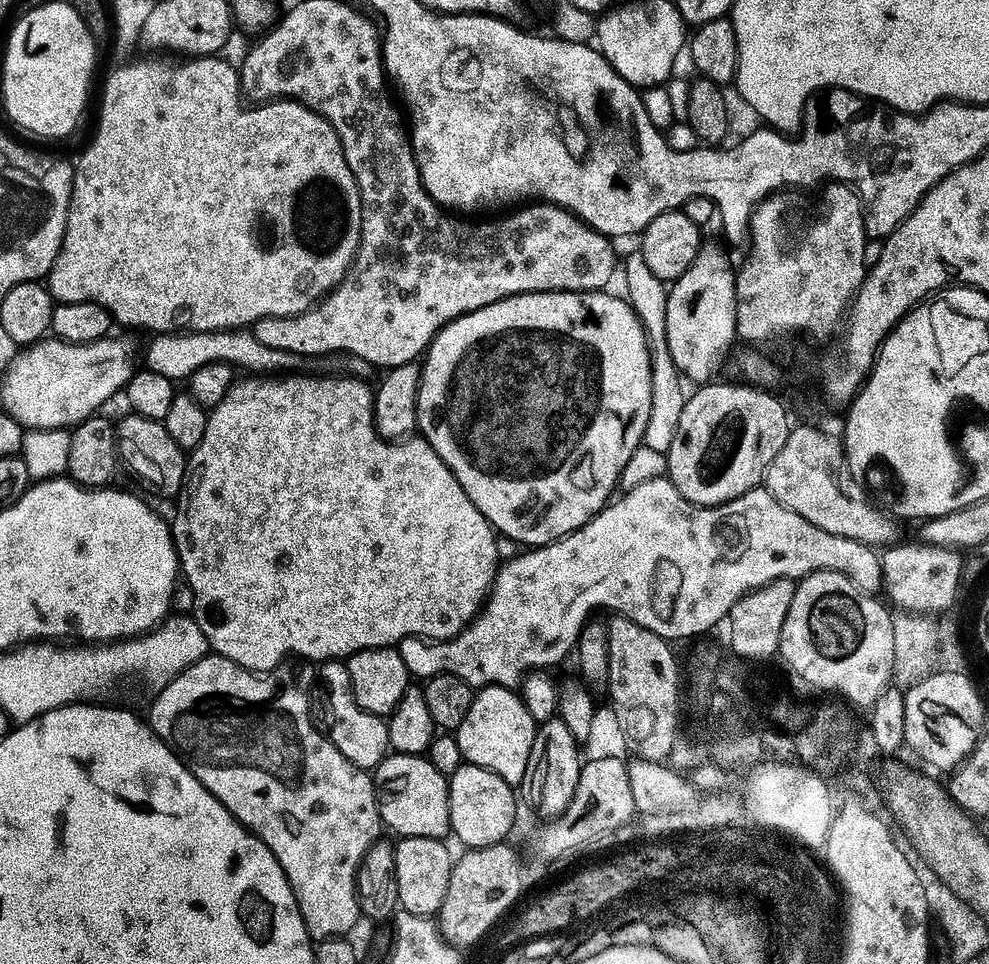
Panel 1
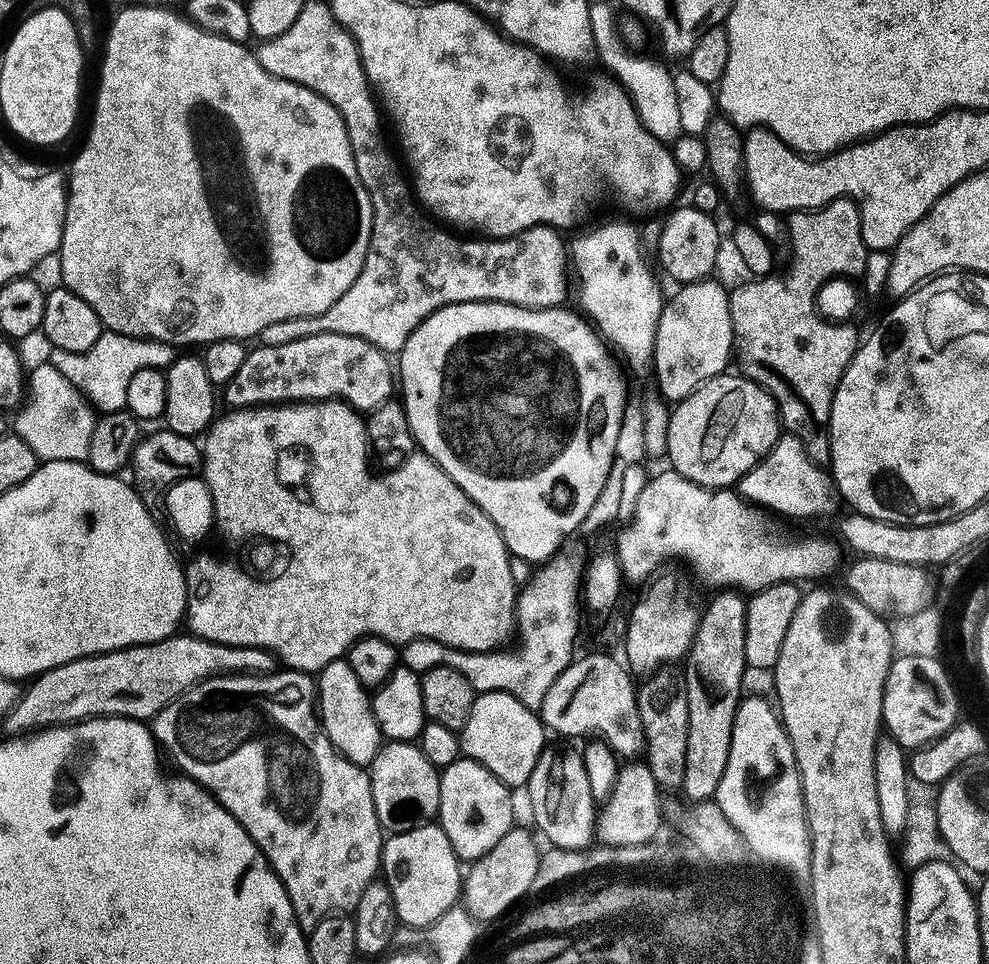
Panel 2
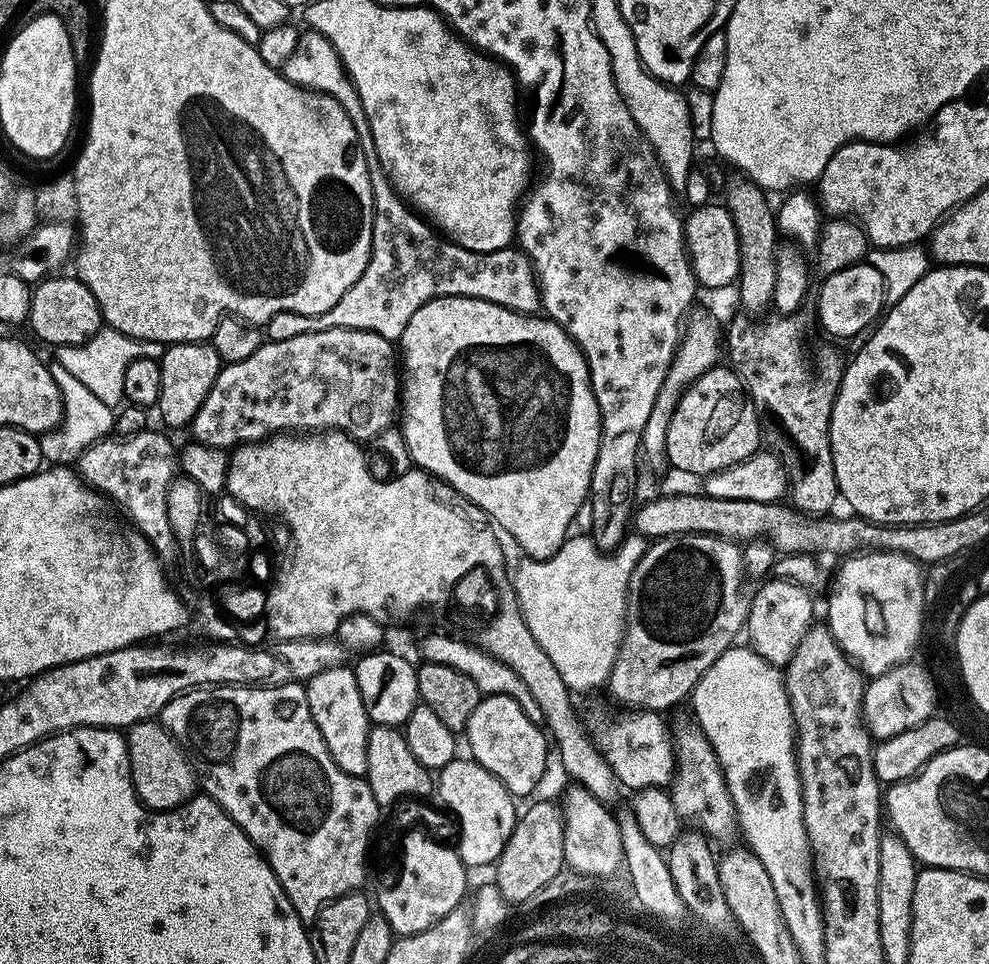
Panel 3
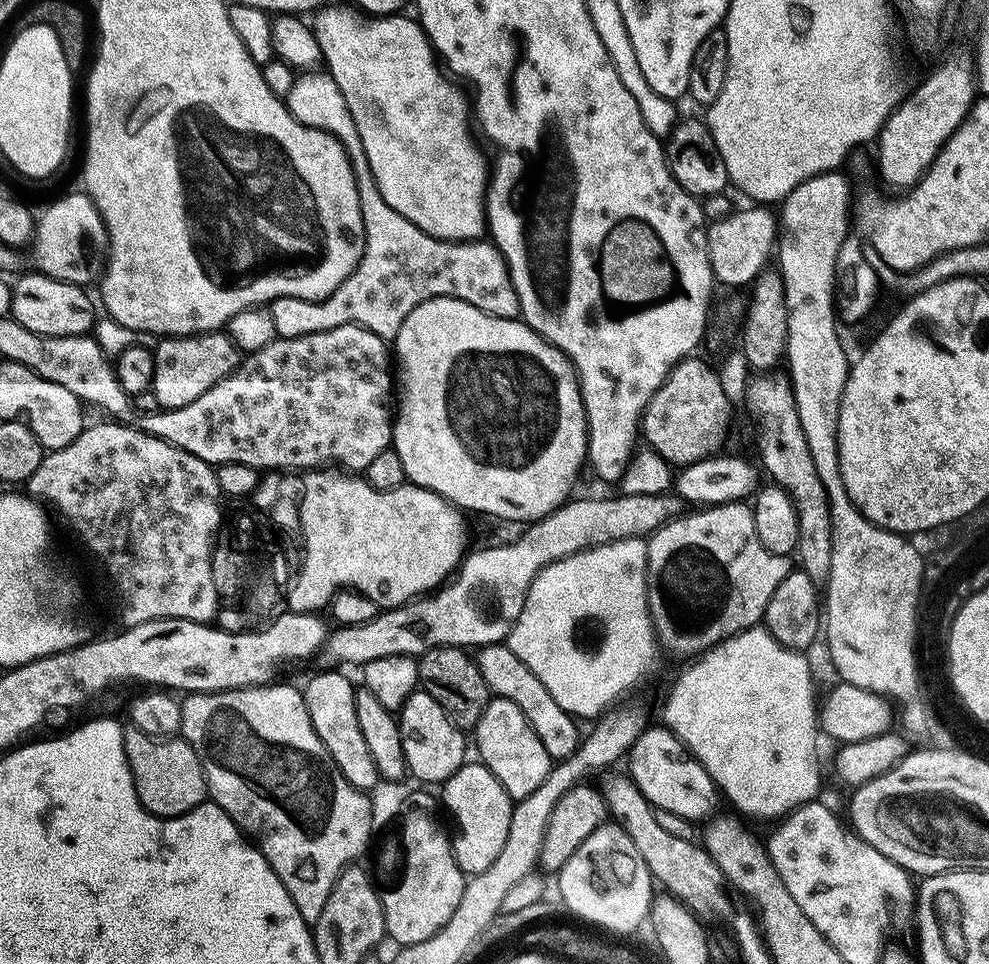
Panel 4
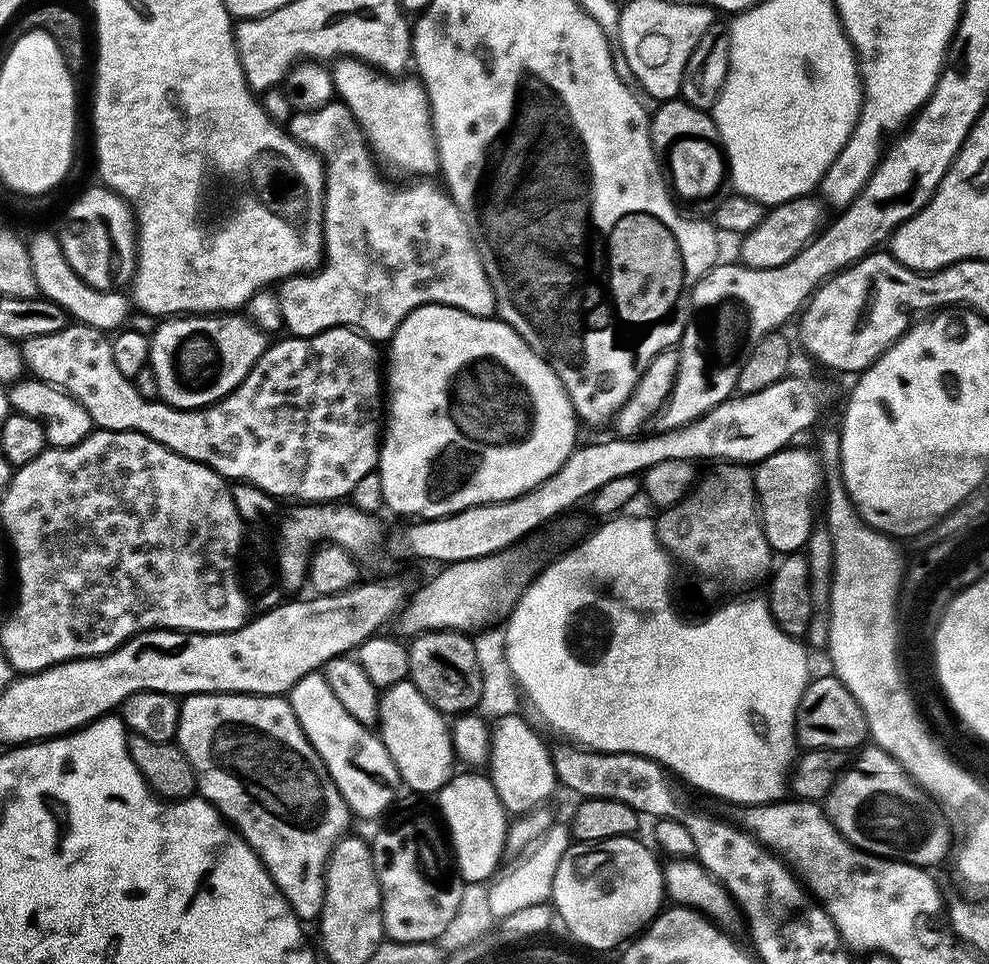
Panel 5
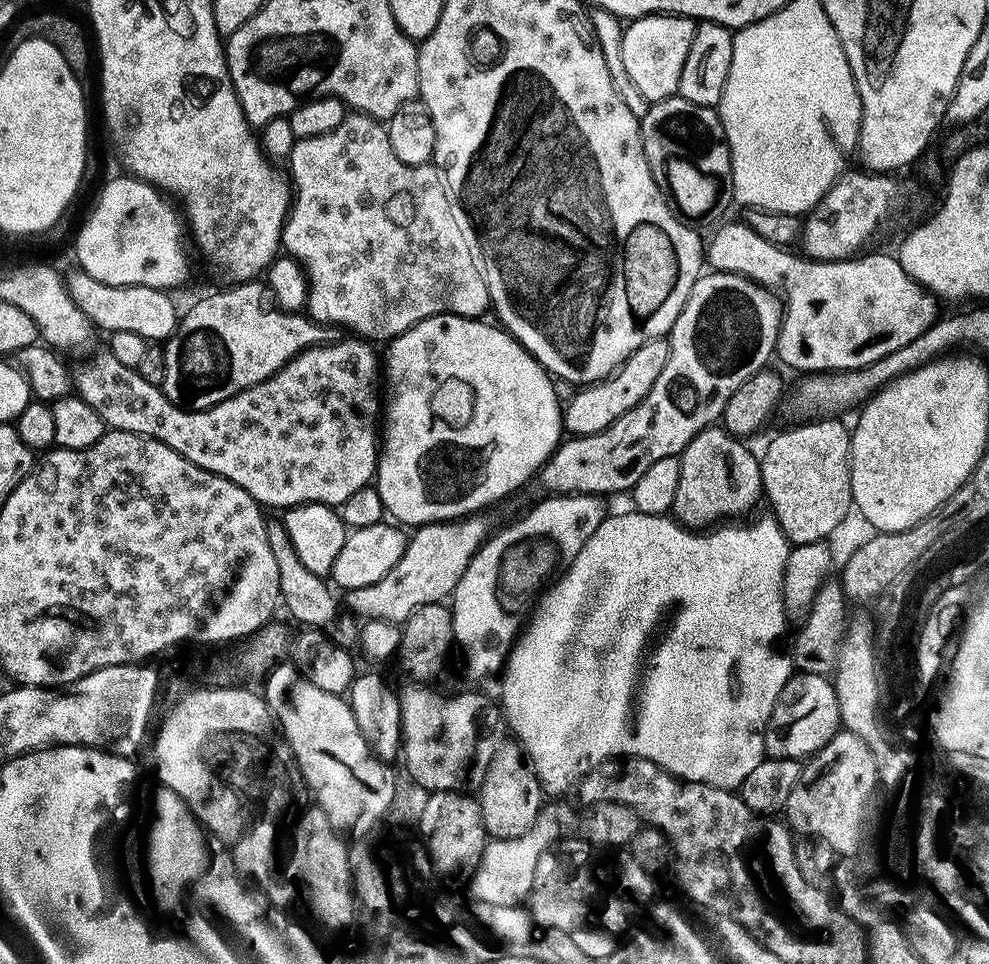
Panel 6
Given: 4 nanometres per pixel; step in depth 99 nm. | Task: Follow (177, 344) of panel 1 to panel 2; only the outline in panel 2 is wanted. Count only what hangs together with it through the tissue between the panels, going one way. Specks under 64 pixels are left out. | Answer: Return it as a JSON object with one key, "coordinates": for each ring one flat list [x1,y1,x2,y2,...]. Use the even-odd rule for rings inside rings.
{"coordinates":[[105,331,104,336,98,338,98,343,91,350,86,350,86,354,70,354,66,350,55,350,51,364,70,385,81,392,97,413,107,414,127,409,126,389,134,379,134,374,138,374,138,370,167,370,177,359,178,352,173,345]]}

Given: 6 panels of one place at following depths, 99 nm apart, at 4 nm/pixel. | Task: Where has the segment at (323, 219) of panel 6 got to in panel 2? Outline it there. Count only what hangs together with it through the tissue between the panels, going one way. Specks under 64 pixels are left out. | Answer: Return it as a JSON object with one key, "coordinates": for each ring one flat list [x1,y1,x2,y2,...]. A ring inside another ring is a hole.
{"coordinates":[[305,3,302,14,298,14,298,22,294,22,294,26,290,26,290,30,282,34,282,38,265,40,259,47,260,64,270,75,314,90,331,102,342,114,350,134,354,158,358,162,358,174,374,206,372,241,366,258,366,266,358,282,354,282,354,286,350,286,350,290,342,294,340,301,325,316,294,318,290,322,278,322,270,326,263,334,263,347,286,346,290,342,298,342,307,336,342,334,362,338,383,352,399,354,403,352,406,342,410,342,414,330,418,330,422,322,426,322,435,312,446,306,516,304,519,308,538,309,558,308,567,301,564,299,568,296,568,276,570,280,570,250,566,242,564,244,560,238,559,231,541,226,531,228,529,232,523,232,520,236,509,240,461,238,449,231,447,227,441,226,435,219,425,215,414,195,413,185,405,169,402,164,402,169,400,169,395,154,388,149,388,144,384,141,384,124,380,121,382,108,372,91,372,85,368,82,368,75,358,46,352,35,334,18,331,7,327,3]]}

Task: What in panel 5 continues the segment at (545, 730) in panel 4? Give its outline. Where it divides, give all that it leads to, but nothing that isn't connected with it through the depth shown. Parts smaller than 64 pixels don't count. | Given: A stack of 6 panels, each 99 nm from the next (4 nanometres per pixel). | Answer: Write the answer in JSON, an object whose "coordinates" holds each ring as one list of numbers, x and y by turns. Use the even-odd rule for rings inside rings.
{"coordinates":[[562,744,554,752,556,762,556,778,561,785,564,784,572,792,577,792,584,800,613,800,622,802,643,814,645,817,654,816,659,820,676,820,690,832,694,838,696,847,695,859,703,866,714,879,726,889,740,909,746,924,752,927,752,937,754,944,764,944,768,940,768,860,773,855,755,836,749,834,743,827,735,828,732,824,727,824,724,820,719,820,716,816,711,816,708,812,695,812,692,808,687,808,680,801,680,796,668,785,670,781,669,773,664,765,649,760,647,756,635,756,634,754,614,754,609,756,606,752,590,752,579,749,573,745]]}

